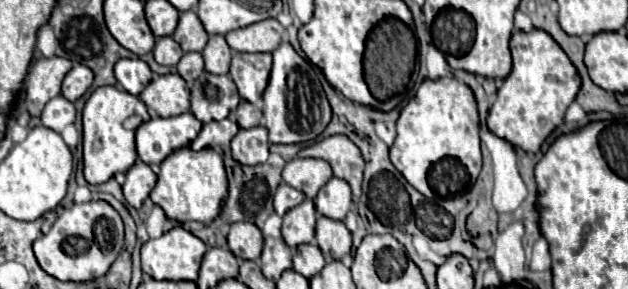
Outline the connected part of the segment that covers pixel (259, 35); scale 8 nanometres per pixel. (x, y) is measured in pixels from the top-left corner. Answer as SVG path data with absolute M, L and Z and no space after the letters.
M264 19L254 25L226 33L226 41L234 51L264 53L264 51L274 51L280 45L282 35L284 27L276 19Z

